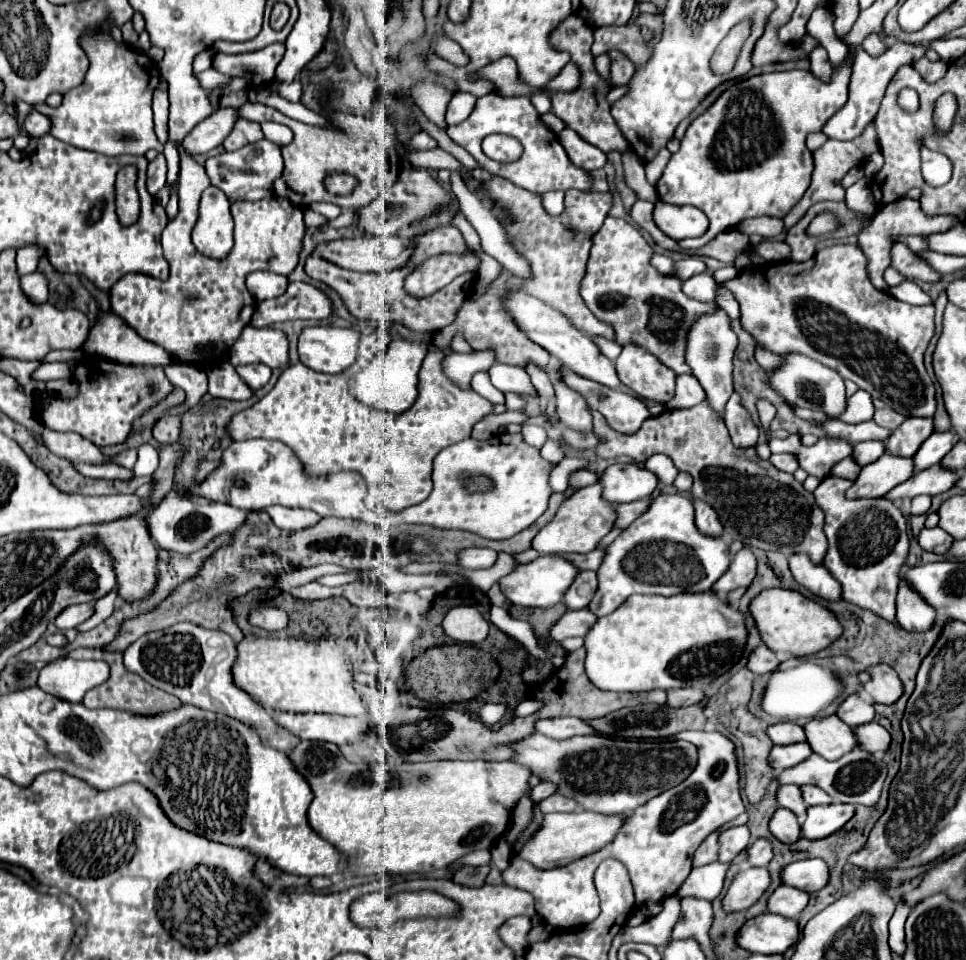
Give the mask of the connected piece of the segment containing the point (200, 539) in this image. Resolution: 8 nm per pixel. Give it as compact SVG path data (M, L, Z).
M172 488L166 500L162 500L160 506L156 506L156 510L152 510L146 516L146 528L158 548L180 552L180 554L192 554L208 546L214 538L236 532L246 522L246 518L248 518L248 512L244 510L238 510L232 506L220 506L204 498L188 496L184 494L184 488Z

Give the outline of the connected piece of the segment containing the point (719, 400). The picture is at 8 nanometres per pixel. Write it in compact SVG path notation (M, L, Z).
M718 306L710 314L702 314L696 318L696 322L688 330L686 338L686 362L692 368L692 374L698 378L698 382L706 390L708 404L718 412L724 414L724 406L734 392L734 380L732 380L732 358L734 350L738 346L738 338L732 332L728 314Z

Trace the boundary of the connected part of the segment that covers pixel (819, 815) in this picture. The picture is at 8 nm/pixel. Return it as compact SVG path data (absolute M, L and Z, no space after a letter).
M828 804L828 806L810 806L808 818L802 824L802 836L808 840L820 840L838 832L856 812L852 804Z

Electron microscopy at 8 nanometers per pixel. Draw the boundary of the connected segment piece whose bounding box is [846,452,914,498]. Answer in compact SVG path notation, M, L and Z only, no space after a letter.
M884 454L876 462L862 468L860 478L846 492L848 498L886 496L894 486L906 482L914 474L914 460L894 454Z

